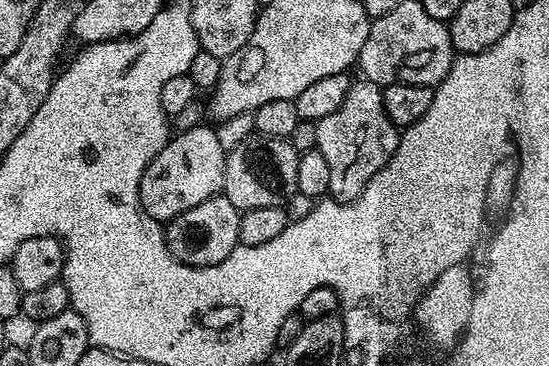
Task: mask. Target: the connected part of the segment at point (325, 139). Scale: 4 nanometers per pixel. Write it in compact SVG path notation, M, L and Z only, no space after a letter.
M364 78L351 82L348 95L340 107L316 123L316 149L324 153L329 170L329 198L338 203L351 203L364 193L368 181L384 169L388 157L396 153L399 128L384 113L382 88Z

